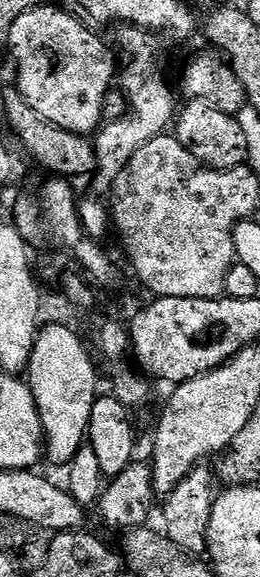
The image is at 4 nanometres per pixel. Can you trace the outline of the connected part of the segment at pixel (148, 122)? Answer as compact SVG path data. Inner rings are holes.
M124 25L117 31L120 32L116 35L115 46L123 63L118 75L118 87L128 98L129 108L122 118L113 123L105 122L94 135L95 194L100 197L115 188L122 169L130 165L130 157L134 157L134 153L138 153L142 145L154 141L173 126L174 116L178 111L178 102L172 96L172 87L168 84L168 51L164 48L165 40L159 34L144 31L140 27Z

